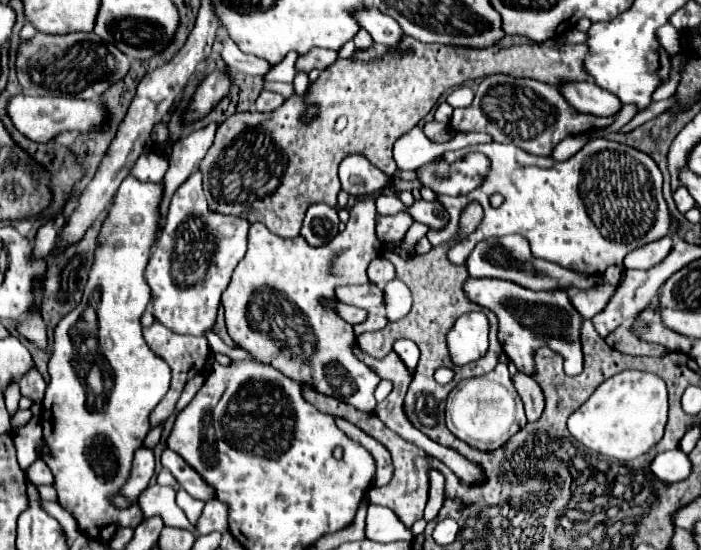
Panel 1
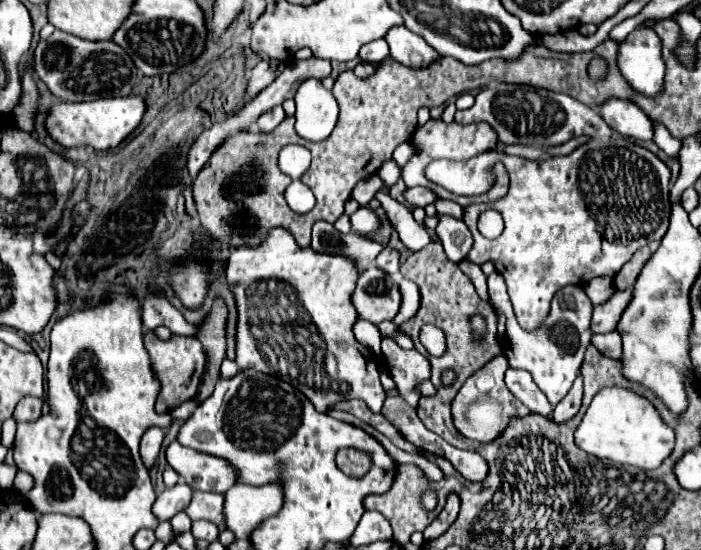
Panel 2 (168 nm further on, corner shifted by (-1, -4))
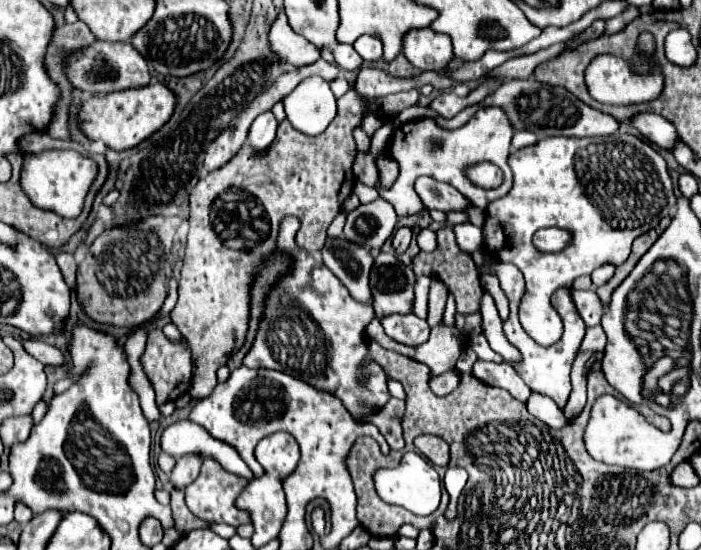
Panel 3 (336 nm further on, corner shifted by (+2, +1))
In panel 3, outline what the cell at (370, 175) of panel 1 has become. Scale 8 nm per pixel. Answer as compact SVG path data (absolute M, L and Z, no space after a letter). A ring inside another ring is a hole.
M421 176L415 182L415 190L421 196L421 200L425 202L427 210L443 210L443 212L459 210L461 212L471 206L471 202L463 194L459 194L453 186L441 184L433 178Z

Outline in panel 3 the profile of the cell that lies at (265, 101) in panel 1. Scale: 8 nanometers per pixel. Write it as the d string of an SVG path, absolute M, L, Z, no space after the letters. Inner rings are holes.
M269 110L269 112L259 114L249 128L249 138L247 138L249 146L255 152L265 152L271 146L271 142L275 140L275 130L277 130L277 120L275 120L273 112Z

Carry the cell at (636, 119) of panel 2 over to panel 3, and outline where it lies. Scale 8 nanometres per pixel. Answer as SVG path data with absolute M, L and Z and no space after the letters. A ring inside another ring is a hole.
M645 112L645 114L639 114L631 120L631 124L647 138L651 140L653 144L657 144L659 148L665 148L665 150L673 150L675 144L681 140L675 126L669 124L665 118L657 116L657 114L651 114L651 112Z

